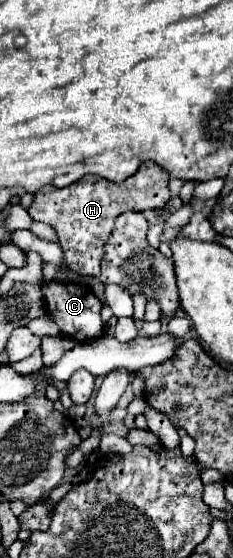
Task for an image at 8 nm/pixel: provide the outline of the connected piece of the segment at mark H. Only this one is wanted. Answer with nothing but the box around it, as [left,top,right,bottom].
[29,162,169,276]

